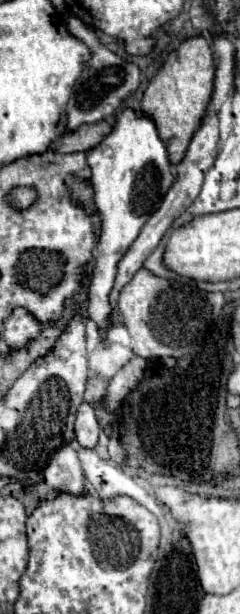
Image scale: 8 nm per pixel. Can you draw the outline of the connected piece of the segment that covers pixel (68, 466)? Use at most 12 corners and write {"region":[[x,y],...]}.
{"region":[[64,442],[42,472],[46,484],[86,492],[78,452]]}

